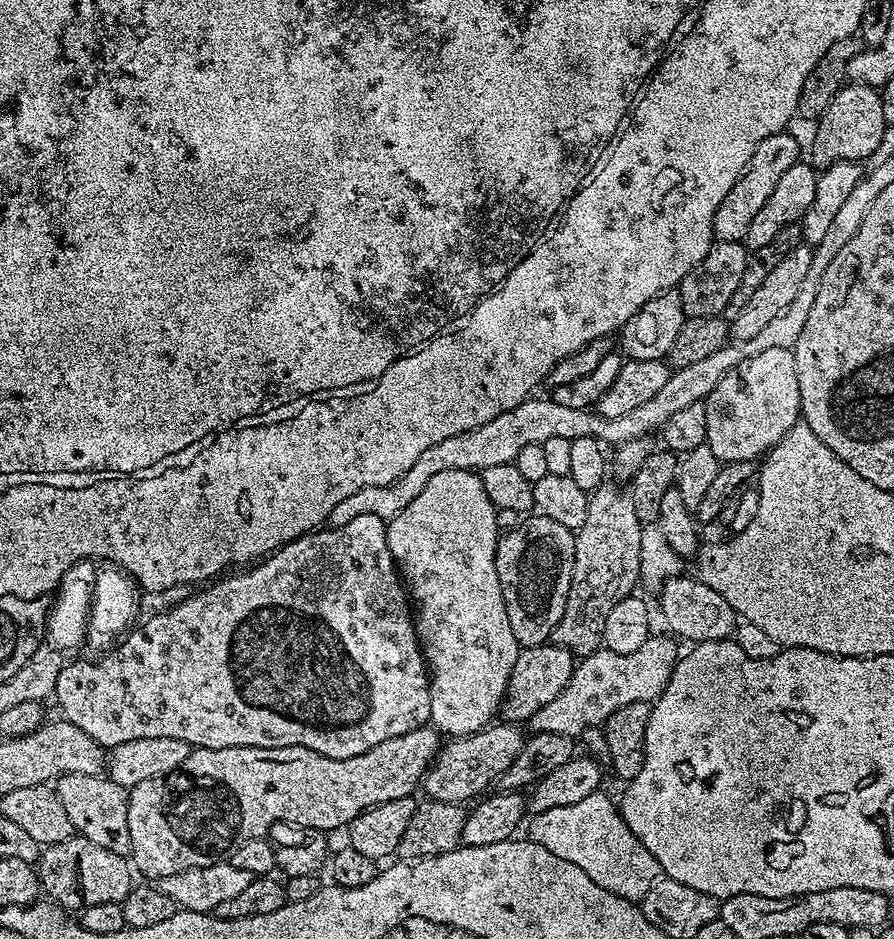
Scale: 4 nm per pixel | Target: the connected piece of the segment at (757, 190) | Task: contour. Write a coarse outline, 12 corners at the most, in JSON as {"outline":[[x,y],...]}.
{"outline":[[785,130],[754,150],[714,210],[716,240],[743,242],[782,174],[801,163]]}

